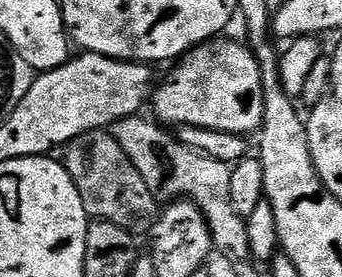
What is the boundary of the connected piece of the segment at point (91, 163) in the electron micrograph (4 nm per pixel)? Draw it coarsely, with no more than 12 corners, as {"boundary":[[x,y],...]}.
{"boundary":[[110,131],[63,163],[90,219],[130,229],[159,202]]}

